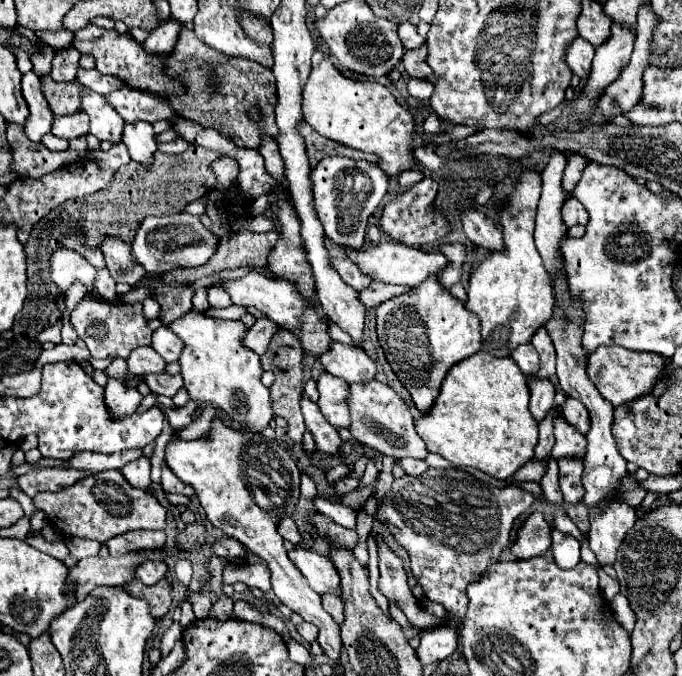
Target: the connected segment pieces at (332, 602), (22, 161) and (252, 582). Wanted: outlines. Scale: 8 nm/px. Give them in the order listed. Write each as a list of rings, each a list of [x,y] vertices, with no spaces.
[[[323,594],[323,608],[341,624],[343,622],[343,600],[337,594]]]
[[[9,124],[7,126],[7,142],[13,150],[13,170],[19,174],[19,178],[39,178],[47,172],[53,172],[61,166],[73,164],[75,160],[83,158],[87,150],[87,138],[79,136],[69,142],[67,152],[51,152],[47,148],[41,148],[41,144],[31,142],[23,128]]]
[[[227,564],[223,570],[223,584],[235,582],[245,582],[249,588],[259,588],[261,592],[267,592],[271,588],[265,564],[245,564],[245,566]]]

